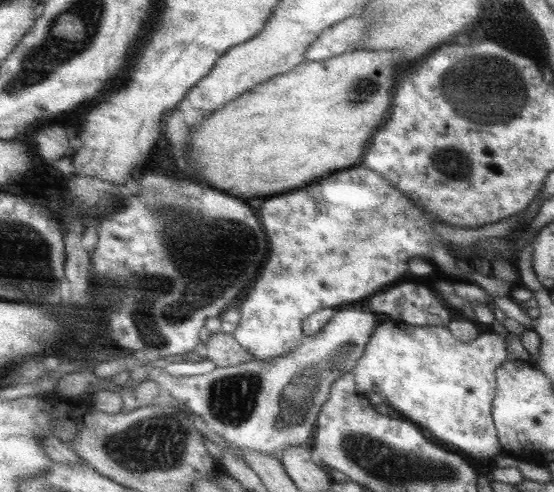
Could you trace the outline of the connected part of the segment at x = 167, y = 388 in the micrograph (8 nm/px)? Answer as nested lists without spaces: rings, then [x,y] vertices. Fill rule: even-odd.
[[[361,303],[363,305],[343,305],[335,308],[331,319],[315,335],[303,335],[299,345],[285,355],[267,360],[249,359],[237,365],[215,367],[207,373],[192,376],[174,377],[165,374],[163,368],[154,367],[148,373],[147,379],[157,383],[162,392],[171,395],[195,415],[199,415],[206,428],[220,435],[227,445],[278,458],[287,448],[310,443],[315,418],[328,396],[330,383],[342,376],[343,372],[350,372],[362,356],[365,344],[379,322],[367,303]]]

